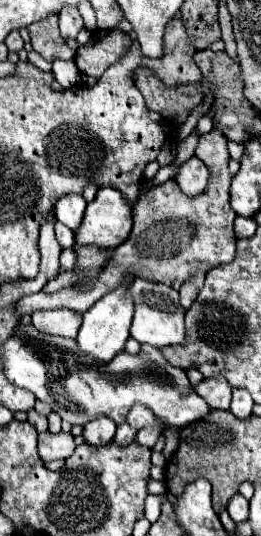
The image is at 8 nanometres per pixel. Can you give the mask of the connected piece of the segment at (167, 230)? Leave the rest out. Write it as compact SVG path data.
M218 128L200 136L196 156L204 160L210 168L210 186L202 196L186 196L174 179L166 181L162 186L152 188L148 194L140 196L132 206L134 226L124 244L114 250L114 256L106 264L106 268L96 276L96 280L88 288L64 288L58 292L38 292L24 296L18 306L26 312L36 310L54 310L54 308L70 308L78 312L86 312L96 300L104 294L118 288L118 284L128 278L146 278L150 282L168 284L174 290L180 290L182 282L196 274L208 272L214 266L226 264L234 260L236 250L236 234L234 234L234 218L236 212L230 206L230 174L228 174L228 140L218 132Z

